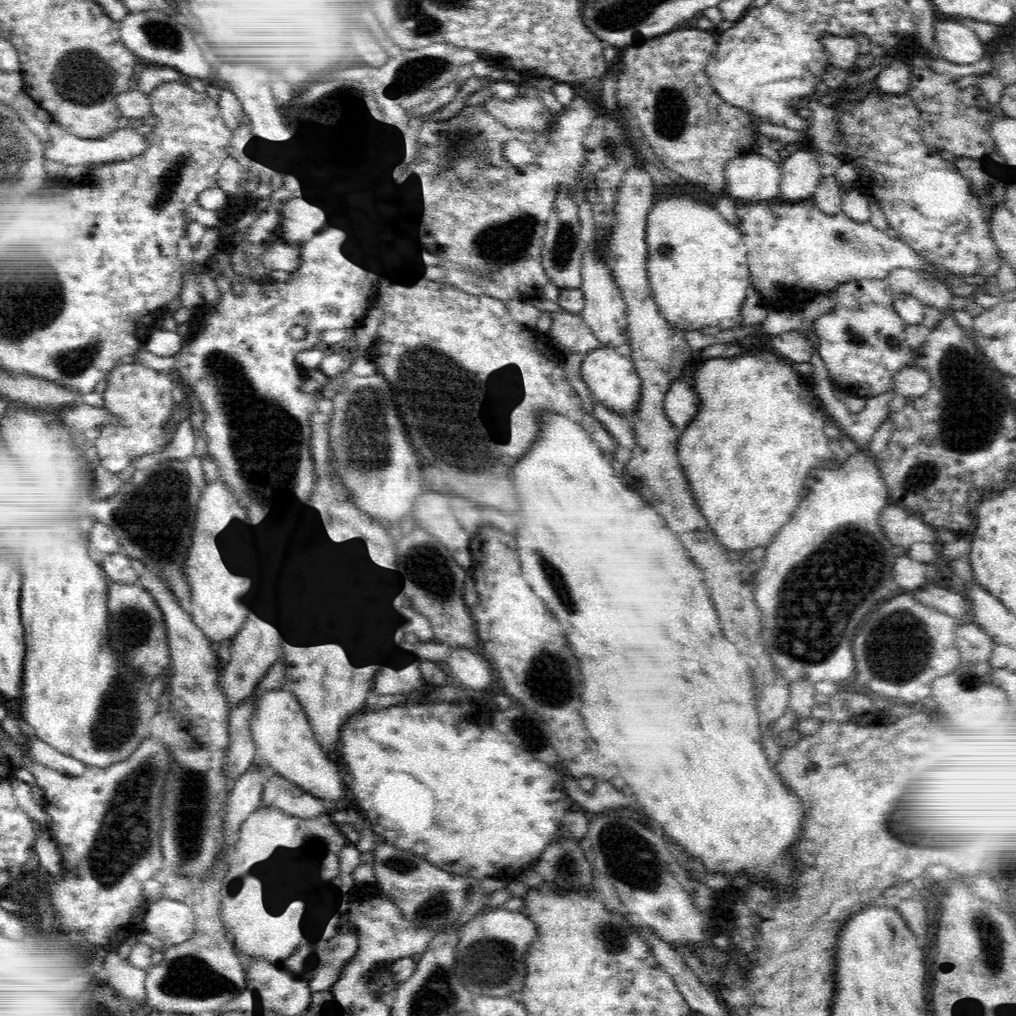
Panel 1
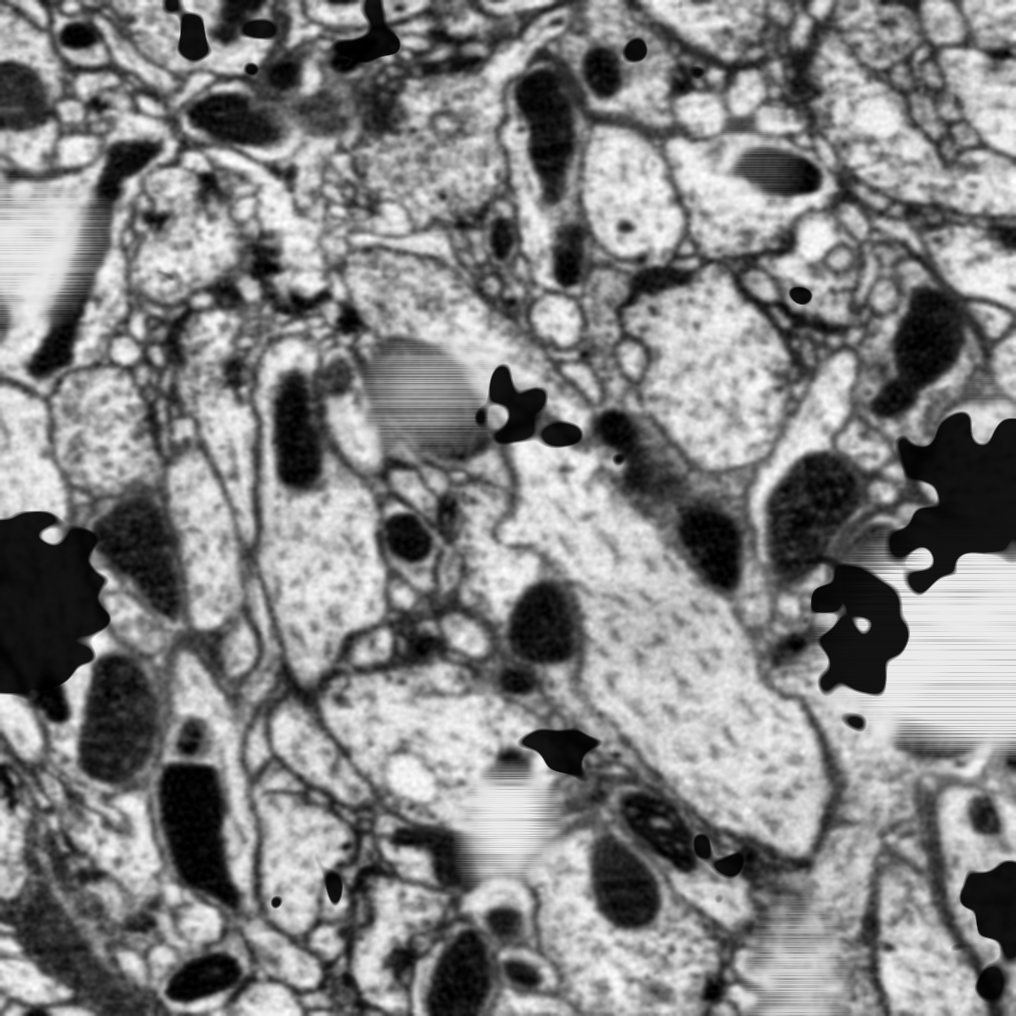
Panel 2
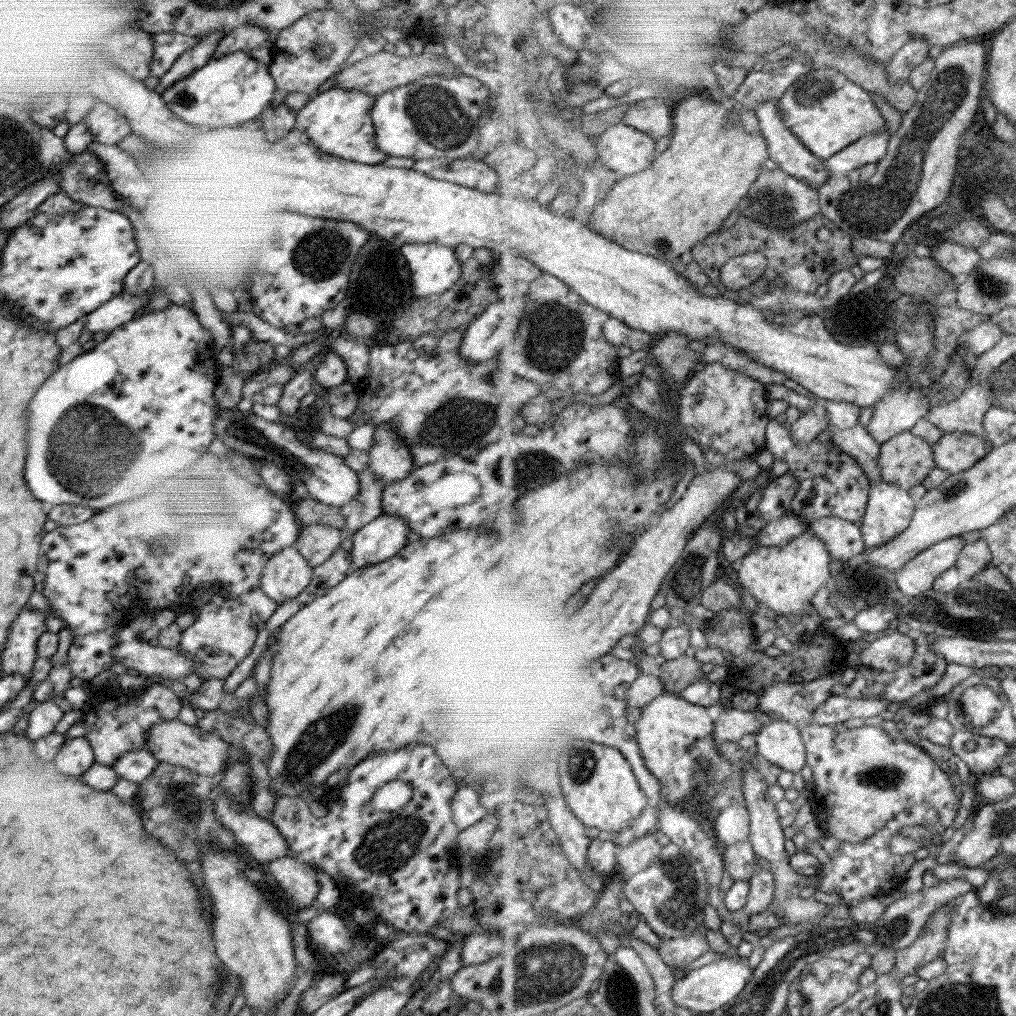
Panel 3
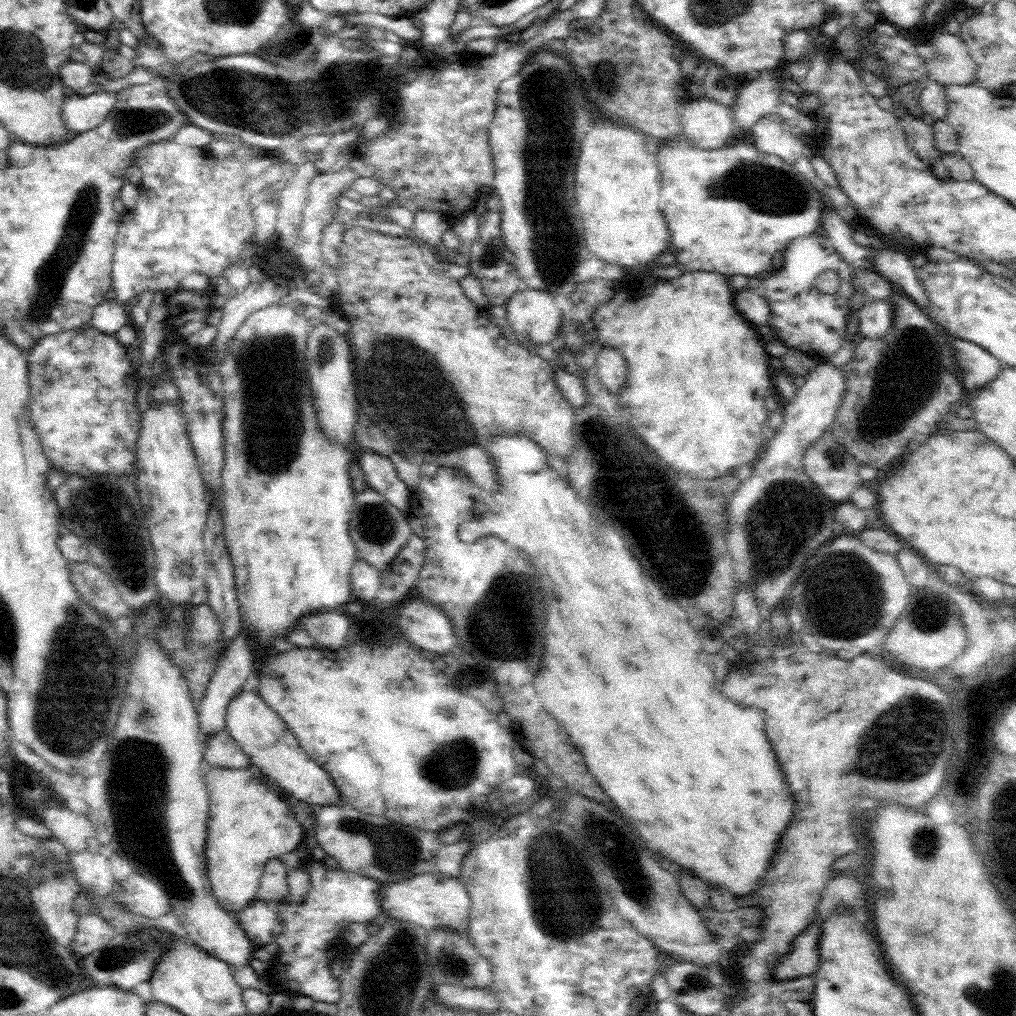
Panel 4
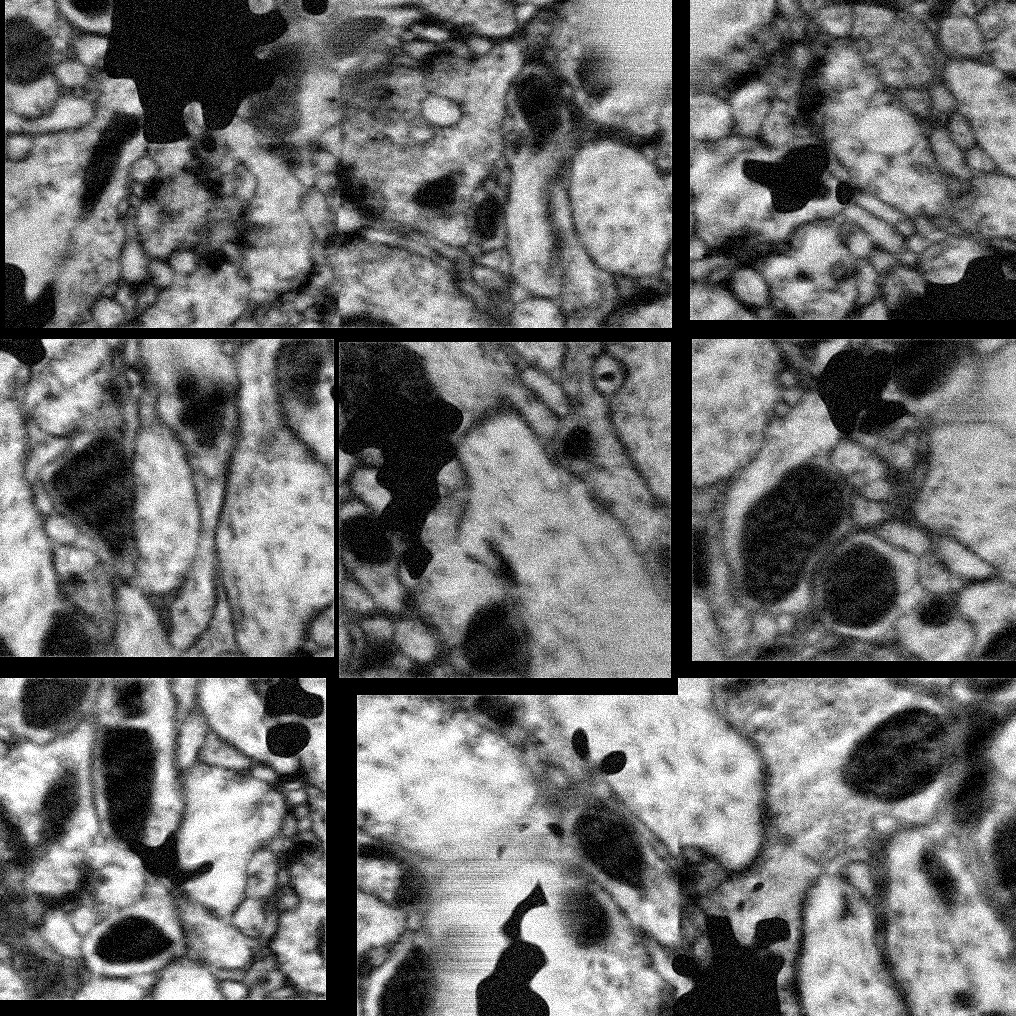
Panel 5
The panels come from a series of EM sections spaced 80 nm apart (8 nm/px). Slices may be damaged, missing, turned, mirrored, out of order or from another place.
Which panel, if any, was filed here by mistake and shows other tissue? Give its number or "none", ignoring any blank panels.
3

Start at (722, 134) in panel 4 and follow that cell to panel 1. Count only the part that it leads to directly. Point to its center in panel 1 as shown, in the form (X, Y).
(753, 178)

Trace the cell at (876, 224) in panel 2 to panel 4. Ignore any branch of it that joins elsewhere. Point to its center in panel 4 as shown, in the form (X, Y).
(894, 265)

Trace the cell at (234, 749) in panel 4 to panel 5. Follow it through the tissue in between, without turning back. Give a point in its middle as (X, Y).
(216, 751)

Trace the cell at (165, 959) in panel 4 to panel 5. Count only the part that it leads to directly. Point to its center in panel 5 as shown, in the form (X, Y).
(183, 992)

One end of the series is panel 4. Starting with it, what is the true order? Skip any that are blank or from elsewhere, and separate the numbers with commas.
4, 2, 5, 1

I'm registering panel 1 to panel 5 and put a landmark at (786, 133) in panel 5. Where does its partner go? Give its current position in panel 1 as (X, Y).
(841, 191)

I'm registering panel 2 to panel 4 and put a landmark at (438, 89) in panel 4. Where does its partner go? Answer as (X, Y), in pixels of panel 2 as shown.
(437, 92)

